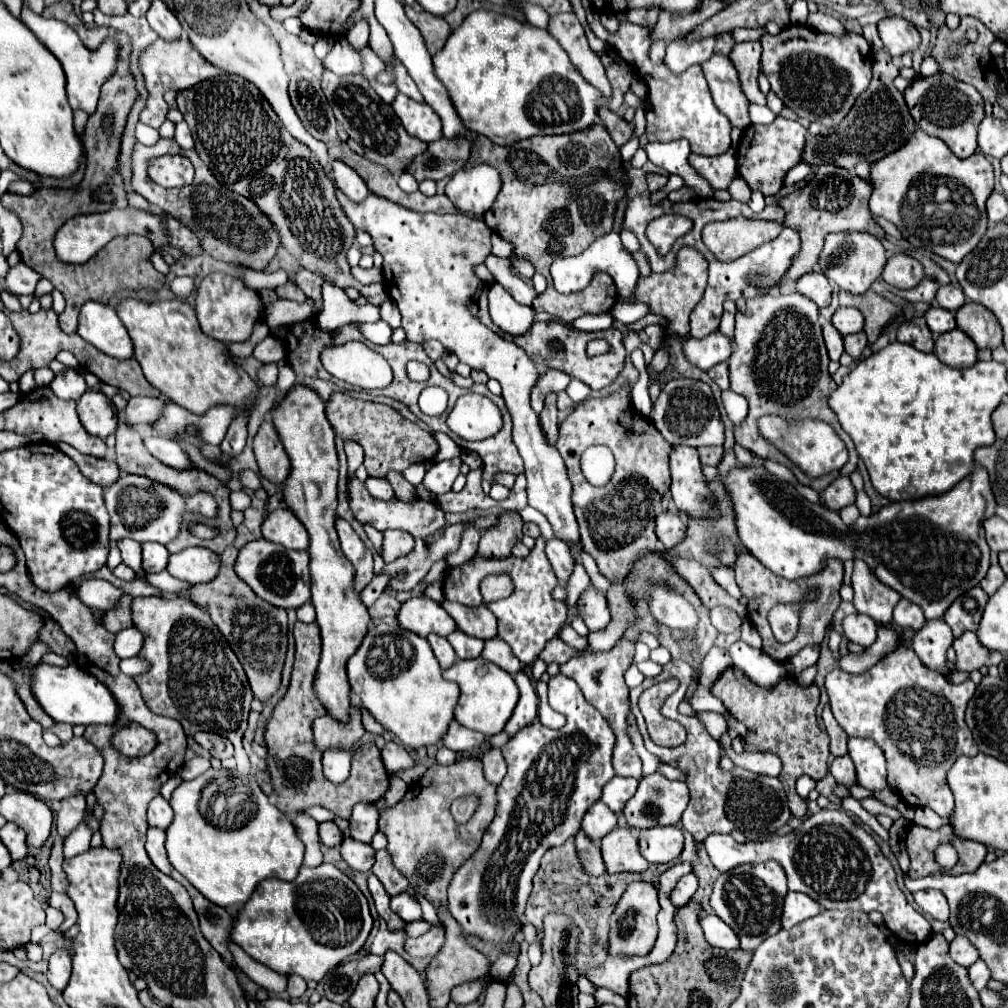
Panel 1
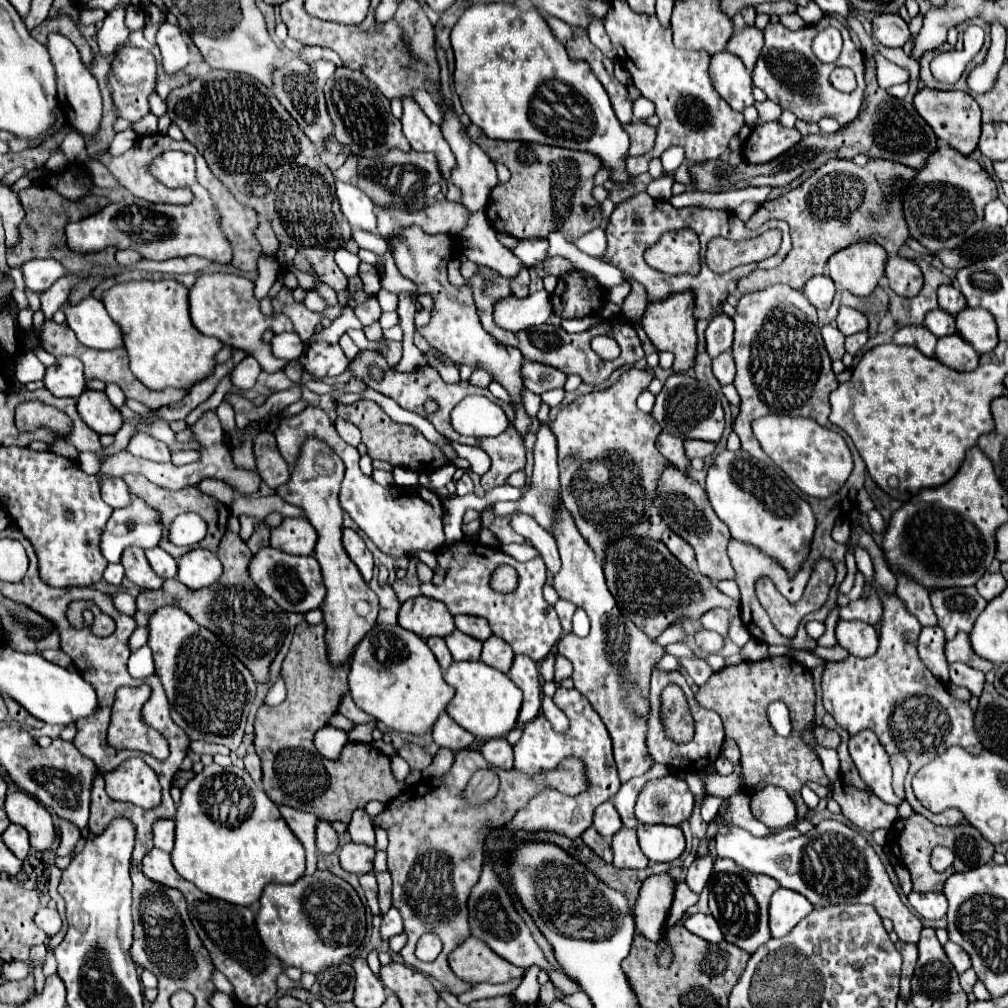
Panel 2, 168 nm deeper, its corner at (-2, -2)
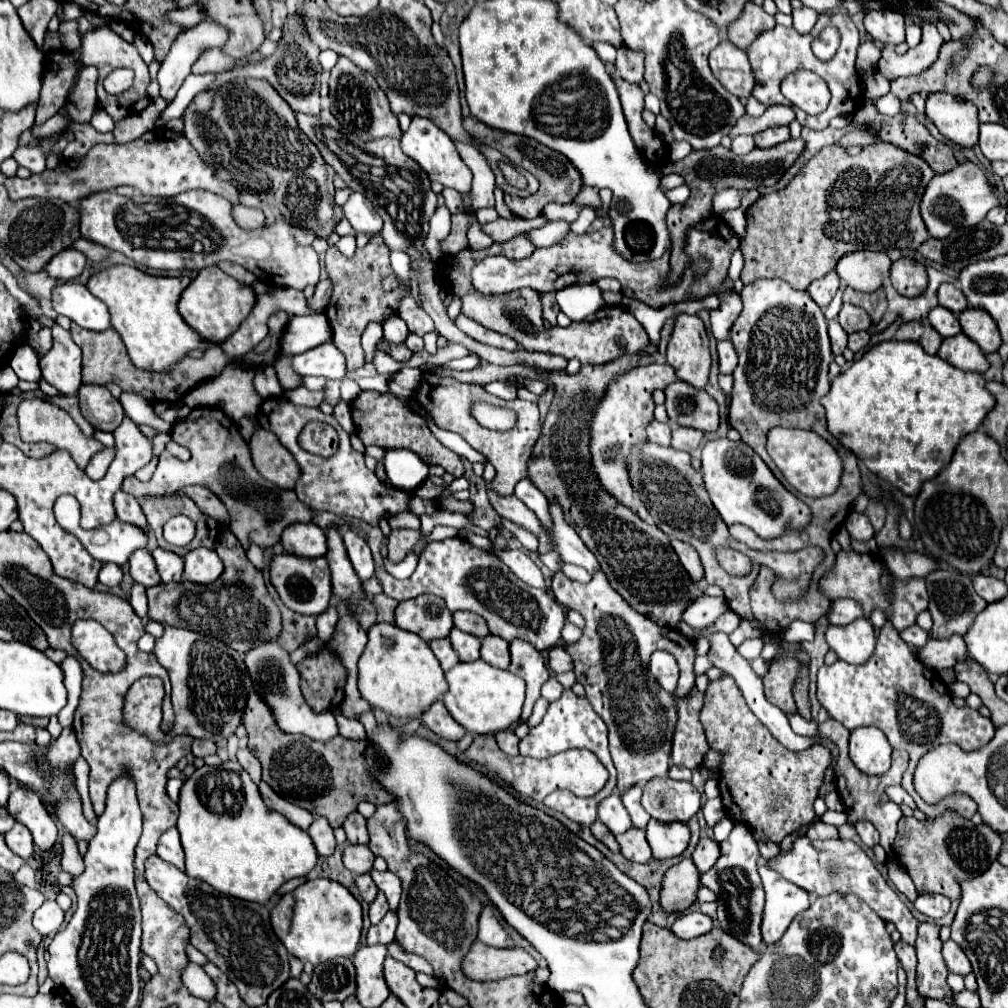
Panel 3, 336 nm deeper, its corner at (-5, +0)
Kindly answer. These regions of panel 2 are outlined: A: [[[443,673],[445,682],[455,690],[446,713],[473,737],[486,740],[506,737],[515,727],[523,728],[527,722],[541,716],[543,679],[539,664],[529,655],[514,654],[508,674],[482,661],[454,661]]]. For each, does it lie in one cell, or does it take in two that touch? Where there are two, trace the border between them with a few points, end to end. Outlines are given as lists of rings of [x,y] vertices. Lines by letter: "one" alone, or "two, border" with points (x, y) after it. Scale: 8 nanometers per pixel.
A: two, border (508, 674), (508, 677), (522, 693), (522, 702), (517, 716), (518, 725)

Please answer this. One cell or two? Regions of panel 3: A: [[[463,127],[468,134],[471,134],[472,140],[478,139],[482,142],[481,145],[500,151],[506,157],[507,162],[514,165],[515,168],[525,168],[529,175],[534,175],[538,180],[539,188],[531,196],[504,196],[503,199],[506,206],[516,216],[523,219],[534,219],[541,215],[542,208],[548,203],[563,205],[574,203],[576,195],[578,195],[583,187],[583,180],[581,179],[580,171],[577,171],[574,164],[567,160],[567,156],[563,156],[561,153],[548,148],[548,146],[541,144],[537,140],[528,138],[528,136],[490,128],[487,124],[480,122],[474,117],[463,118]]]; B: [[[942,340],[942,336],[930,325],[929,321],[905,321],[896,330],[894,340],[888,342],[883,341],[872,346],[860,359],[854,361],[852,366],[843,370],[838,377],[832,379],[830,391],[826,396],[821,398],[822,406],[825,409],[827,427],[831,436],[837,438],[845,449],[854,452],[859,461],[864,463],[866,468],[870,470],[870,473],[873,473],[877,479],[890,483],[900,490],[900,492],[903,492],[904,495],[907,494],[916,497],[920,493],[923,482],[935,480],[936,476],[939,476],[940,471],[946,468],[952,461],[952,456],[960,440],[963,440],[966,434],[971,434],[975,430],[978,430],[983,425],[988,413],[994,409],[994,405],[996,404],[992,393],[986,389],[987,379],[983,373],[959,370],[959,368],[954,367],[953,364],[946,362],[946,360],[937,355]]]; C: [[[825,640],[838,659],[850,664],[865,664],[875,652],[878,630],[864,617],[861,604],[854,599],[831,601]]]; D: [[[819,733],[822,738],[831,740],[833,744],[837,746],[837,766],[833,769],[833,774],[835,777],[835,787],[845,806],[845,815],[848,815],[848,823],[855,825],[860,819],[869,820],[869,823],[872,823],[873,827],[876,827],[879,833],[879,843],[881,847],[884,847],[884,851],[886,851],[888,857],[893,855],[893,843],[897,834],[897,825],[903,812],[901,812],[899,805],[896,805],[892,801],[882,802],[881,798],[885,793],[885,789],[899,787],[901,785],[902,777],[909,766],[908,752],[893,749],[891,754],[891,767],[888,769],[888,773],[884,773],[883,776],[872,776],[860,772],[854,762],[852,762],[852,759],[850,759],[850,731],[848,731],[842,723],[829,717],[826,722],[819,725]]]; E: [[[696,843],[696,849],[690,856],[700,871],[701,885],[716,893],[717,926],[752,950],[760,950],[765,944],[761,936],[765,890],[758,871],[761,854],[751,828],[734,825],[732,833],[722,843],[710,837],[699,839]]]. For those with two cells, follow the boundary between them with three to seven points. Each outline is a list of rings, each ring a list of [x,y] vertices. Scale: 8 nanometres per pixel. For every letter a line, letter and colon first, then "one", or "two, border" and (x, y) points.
A: one
B: two, border (894, 339), (915, 341), (925, 351), (936, 355)
C: two, border (864, 618), (858, 617), (845, 625), (829, 625)
D: one
E: two, border (719, 843), (720, 851), (716, 861), (701, 875)

